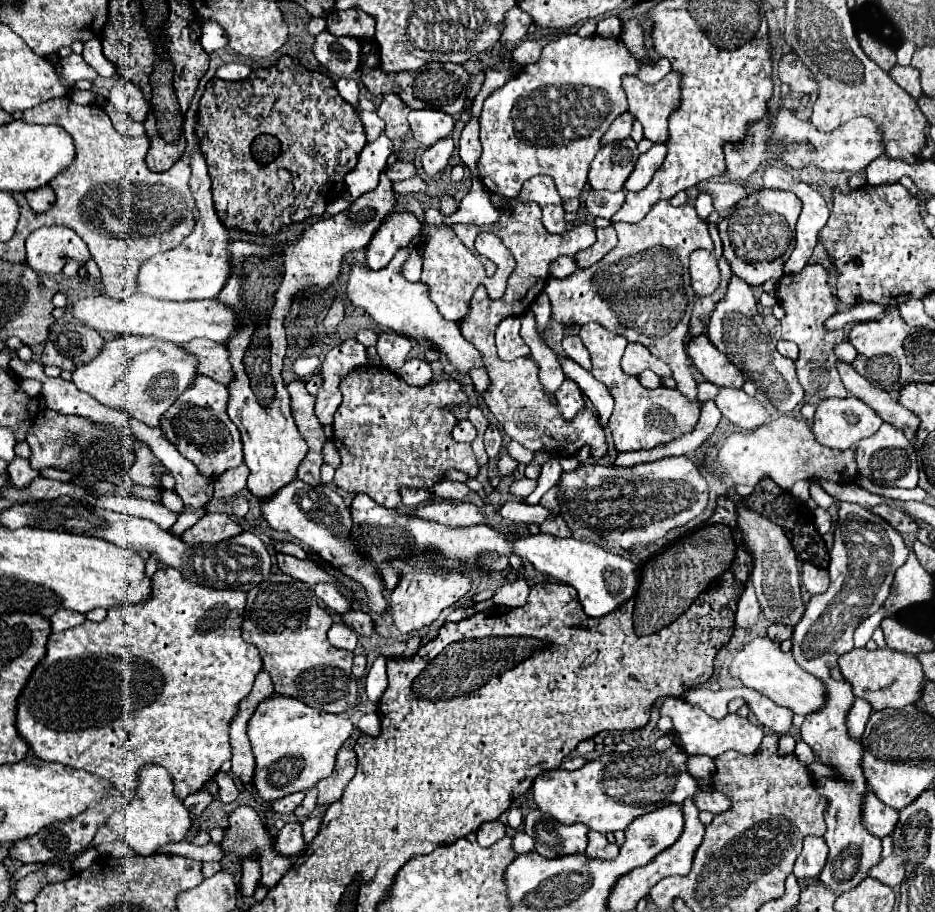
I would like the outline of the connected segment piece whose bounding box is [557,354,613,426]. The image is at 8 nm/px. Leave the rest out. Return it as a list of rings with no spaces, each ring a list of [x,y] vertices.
[[[557,354],[557,360],[559,360],[565,376],[567,376],[569,380],[573,380],[573,382],[579,384],[579,388],[583,390],[583,394],[591,400],[591,404],[593,404],[595,410],[599,412],[599,422],[601,422],[601,426],[607,426],[607,420],[609,420],[609,416],[611,416],[611,410],[613,410],[613,398],[611,398],[611,394],[607,392],[607,388],[605,388],[601,382],[597,382],[597,380],[591,376],[589,370],[581,368],[581,366],[579,366],[577,362],[573,362],[571,358]]]

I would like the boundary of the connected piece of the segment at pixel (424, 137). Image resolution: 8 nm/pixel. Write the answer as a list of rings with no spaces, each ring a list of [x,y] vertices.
[[[423,108],[423,110],[411,110],[409,112],[409,124],[411,124],[413,138],[419,144],[431,146],[437,140],[447,138],[451,134],[455,120],[441,110]]]

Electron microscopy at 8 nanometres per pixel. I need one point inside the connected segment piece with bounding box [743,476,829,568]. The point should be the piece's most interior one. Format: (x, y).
(780, 506)

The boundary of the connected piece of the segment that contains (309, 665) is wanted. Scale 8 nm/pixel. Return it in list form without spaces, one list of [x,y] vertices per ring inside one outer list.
[[[283,572],[271,574],[247,592],[241,636],[261,652],[275,694],[289,696],[331,714],[341,714],[357,704],[357,680],[351,672],[353,654],[337,650],[327,640],[333,616],[313,596],[313,588]]]

